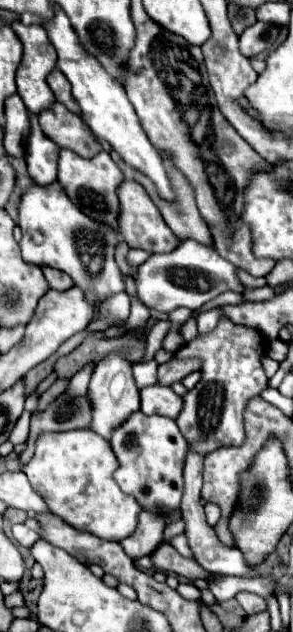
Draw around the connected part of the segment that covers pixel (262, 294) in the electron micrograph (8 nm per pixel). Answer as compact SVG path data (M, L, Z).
M268 285L261 288L249 290L243 294L245 300L250 302L266 301L273 298L275 295L276 291Z

